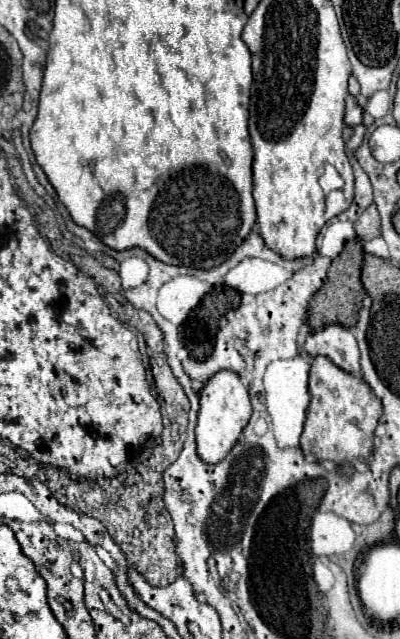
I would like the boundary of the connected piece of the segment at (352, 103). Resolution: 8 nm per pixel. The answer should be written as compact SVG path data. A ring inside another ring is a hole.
M347 95L347 101L345 101L345 123L349 127L355 127L363 121L363 109L359 107L357 99L353 95Z

